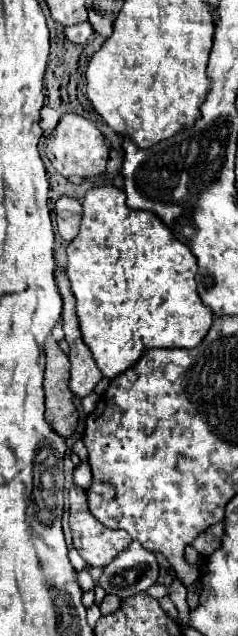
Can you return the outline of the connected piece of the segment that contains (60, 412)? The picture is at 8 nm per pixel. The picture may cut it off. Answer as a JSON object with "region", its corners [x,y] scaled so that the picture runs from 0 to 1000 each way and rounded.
{"region":[[[223,531],[189,538],[189,560],[189,660],[256,689],[290,689],[324,676],[332,664],[307,619],[290,613],[290,563]]]}

